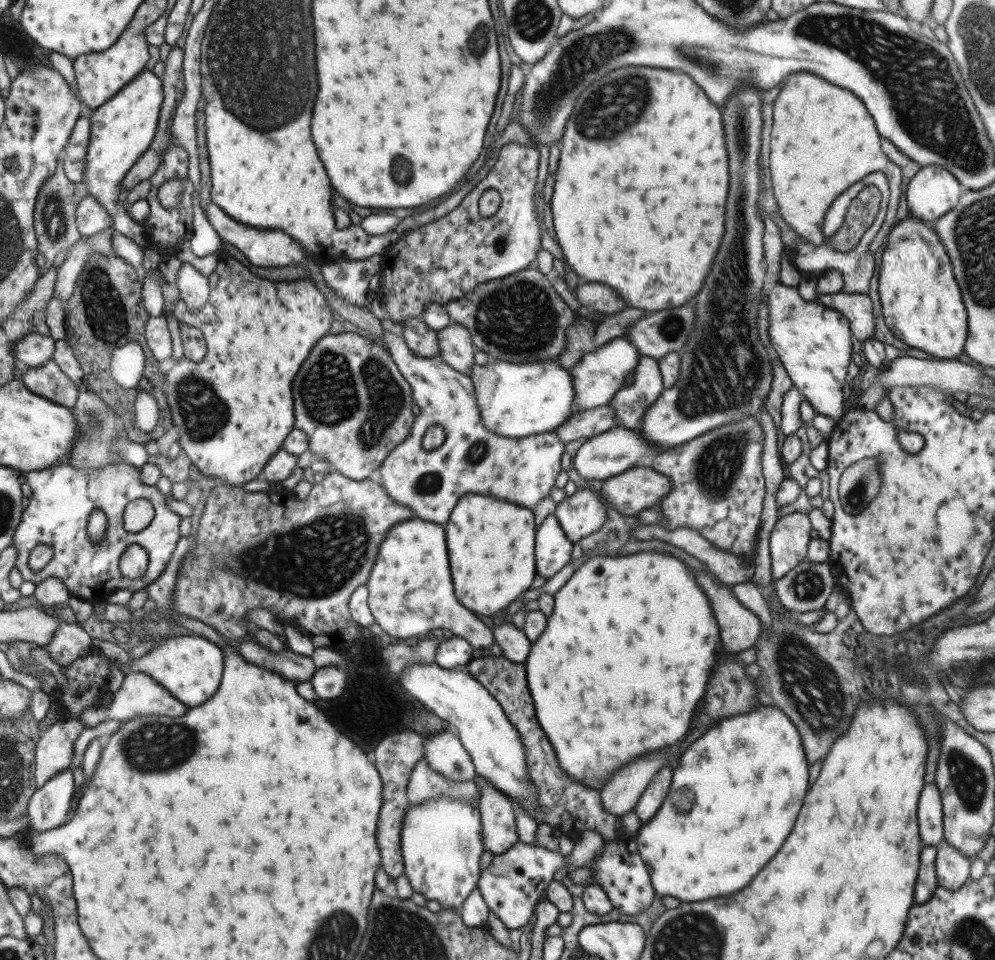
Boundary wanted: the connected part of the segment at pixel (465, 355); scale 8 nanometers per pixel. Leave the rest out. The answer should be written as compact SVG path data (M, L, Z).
M452 323L436 331L438 356L457 372L470 376L474 366L475 347L470 339L469 331L459 324Z

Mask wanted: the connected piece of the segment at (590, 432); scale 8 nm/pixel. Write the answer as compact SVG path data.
M604 404L571 415L563 424L559 425L559 428L555 428L552 434L557 435L557 439L563 441L563 444L567 444L581 437L588 439L597 434L603 434L618 426L619 423L614 418L610 404Z

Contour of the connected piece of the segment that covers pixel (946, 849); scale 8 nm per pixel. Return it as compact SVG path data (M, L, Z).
M944 841L937 844L934 860L937 885L945 890L957 890L968 879L970 861L969 856L961 854L954 846Z

